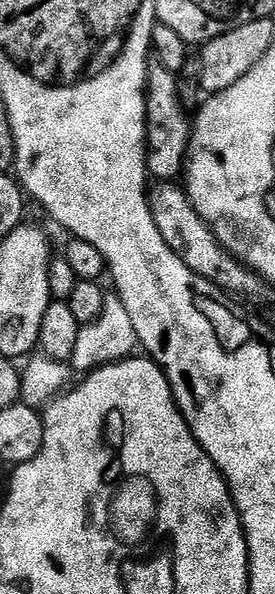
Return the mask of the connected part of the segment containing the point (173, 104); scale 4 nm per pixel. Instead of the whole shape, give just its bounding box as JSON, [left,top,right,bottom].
[146,64,192,181]

